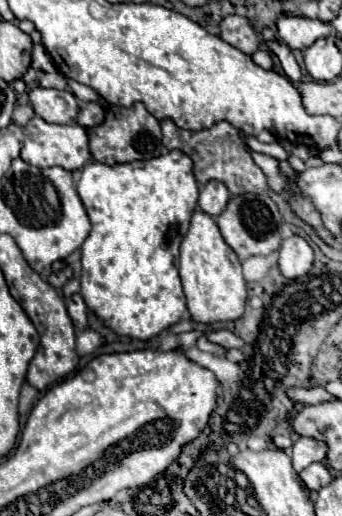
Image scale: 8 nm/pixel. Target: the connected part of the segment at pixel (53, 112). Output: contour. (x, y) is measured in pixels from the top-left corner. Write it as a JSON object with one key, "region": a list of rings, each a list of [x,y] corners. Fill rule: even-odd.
{"region":[[[35,88],[35,90],[31,90],[29,100],[31,100],[31,106],[35,108],[35,114],[47,122],[71,124],[79,116],[77,98],[69,90]]]}

